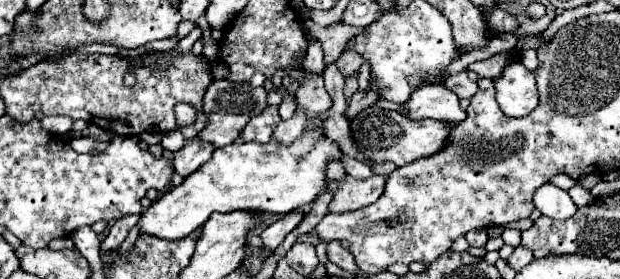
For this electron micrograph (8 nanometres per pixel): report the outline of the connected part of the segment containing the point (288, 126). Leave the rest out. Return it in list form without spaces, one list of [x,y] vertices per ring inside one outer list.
[[[298,107],[292,119],[288,119],[288,121],[280,121],[280,123],[278,123],[278,127],[274,129],[274,139],[278,139],[280,143],[288,145],[288,143],[292,143],[294,139],[298,139],[300,133],[302,133],[306,127],[308,127],[306,113]]]

